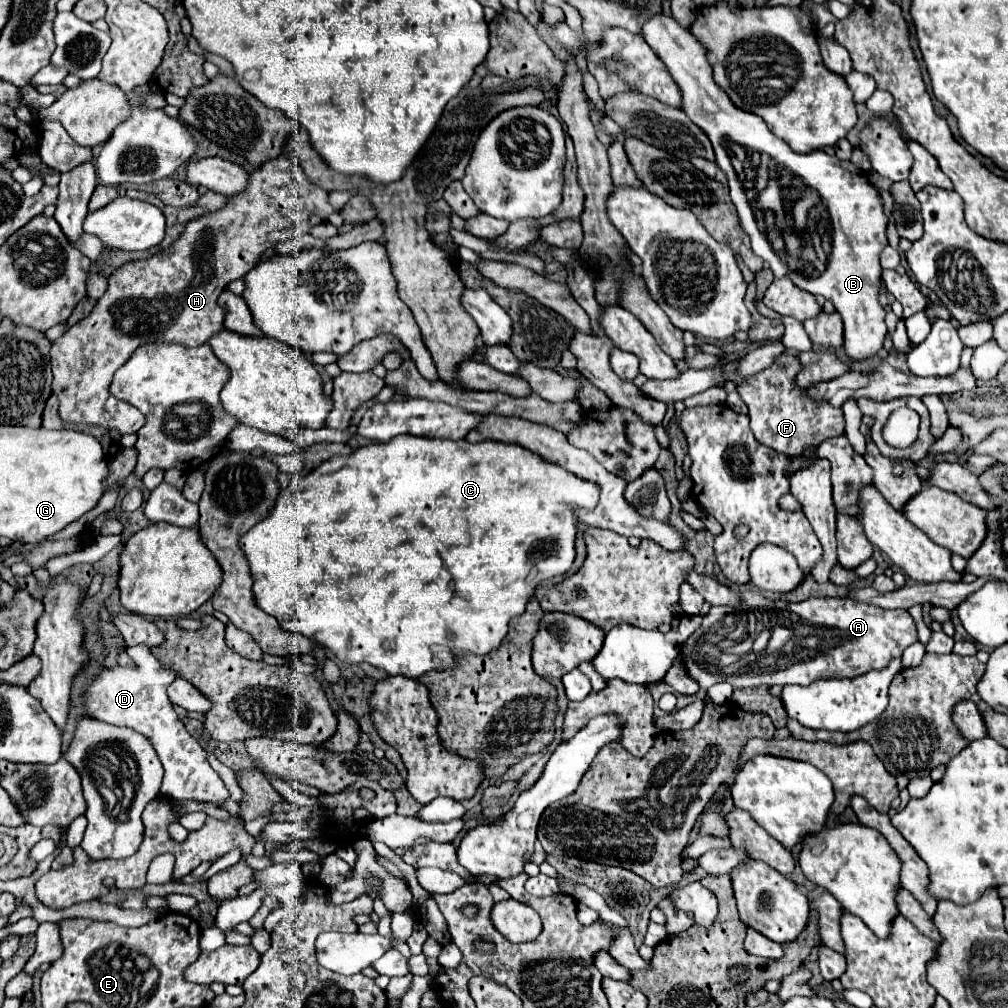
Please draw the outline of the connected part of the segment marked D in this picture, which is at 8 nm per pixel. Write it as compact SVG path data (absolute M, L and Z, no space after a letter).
M147 646L127 648L133 666L103 666L101 672L85 684L83 708L89 716L103 720L107 724L129 726L143 734L155 748L165 776L161 784L161 794L173 800L197 800L197 802L223 802L229 798L227 788L219 774L205 760L205 750L199 742L185 730L183 722L173 710L167 698L167 686L177 678L177 674L165 670Z

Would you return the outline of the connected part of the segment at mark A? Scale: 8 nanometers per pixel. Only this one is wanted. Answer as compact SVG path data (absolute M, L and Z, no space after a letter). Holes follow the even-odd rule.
M809 598L799 604L781 604L787 610L787 618L791 628L799 628L805 624L809 632L805 632L809 642L787 642L779 654L759 654L757 662L747 666L739 666L739 656L725 654L719 650L719 642L727 640L727 636L735 636L735 632L745 632L741 620L737 620L737 610L729 606L711 606L709 614L703 616L703 624L695 630L685 646L685 666L689 674L701 684L701 688L709 688L717 682L729 682L733 688L749 688L759 684L769 686L785 686L785 684L801 684L807 686L819 678L853 678L865 674L869 670L883 670L893 658L901 658L903 650L917 642L917 624L907 610L883 610L877 606L861 606L857 602L849 602L847 598ZM733 612L733 620L727 622L727 614Z

